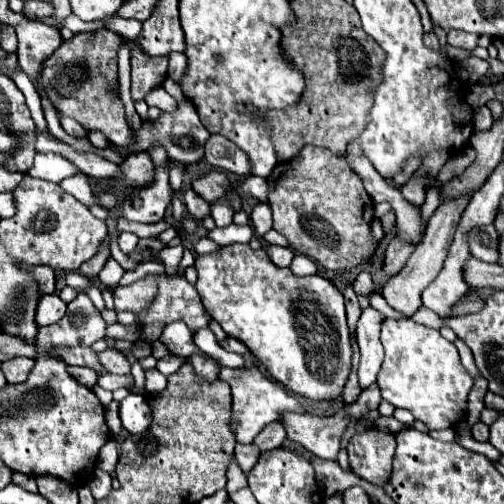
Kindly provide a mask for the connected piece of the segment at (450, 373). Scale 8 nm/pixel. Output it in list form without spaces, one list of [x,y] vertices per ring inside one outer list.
[[[386,319],[382,323],[382,345],[386,351],[382,369],[378,373],[382,397],[390,401],[394,407],[410,411],[414,419],[428,425],[428,429],[454,429],[468,413],[468,393],[474,385],[474,379],[460,363],[456,347],[450,341],[446,341],[438,329],[418,325],[412,319]]]

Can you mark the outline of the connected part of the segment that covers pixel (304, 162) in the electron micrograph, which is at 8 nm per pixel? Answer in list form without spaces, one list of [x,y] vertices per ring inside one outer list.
[[[304,147],[300,157],[288,163],[278,163],[278,167],[266,177],[266,183],[268,205],[274,215],[274,229],[288,239],[296,253],[302,253],[320,263],[324,269],[332,271],[344,271],[368,263],[374,257],[378,249],[378,241],[374,241],[370,229],[374,219],[374,201],[366,193],[362,179],[348,167],[344,155],[332,155],[332,151],[324,151],[322,147]]]

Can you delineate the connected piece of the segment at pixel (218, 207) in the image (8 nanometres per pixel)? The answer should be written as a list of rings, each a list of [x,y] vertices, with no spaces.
[[[216,201],[212,203],[212,219],[216,221],[216,227],[228,227],[232,223],[234,211],[230,209],[228,201]]]

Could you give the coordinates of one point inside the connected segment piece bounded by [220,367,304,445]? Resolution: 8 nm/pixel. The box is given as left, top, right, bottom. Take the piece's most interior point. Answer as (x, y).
(256, 401)

